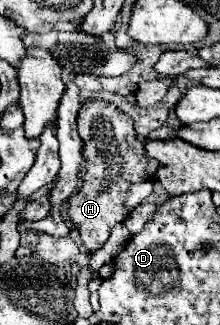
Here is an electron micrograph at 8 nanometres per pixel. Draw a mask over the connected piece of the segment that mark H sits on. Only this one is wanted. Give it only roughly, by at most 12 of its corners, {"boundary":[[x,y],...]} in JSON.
{"boundary":[[94,98],[78,112],[86,172],[64,214],[90,252],[154,180],[132,118]]}

